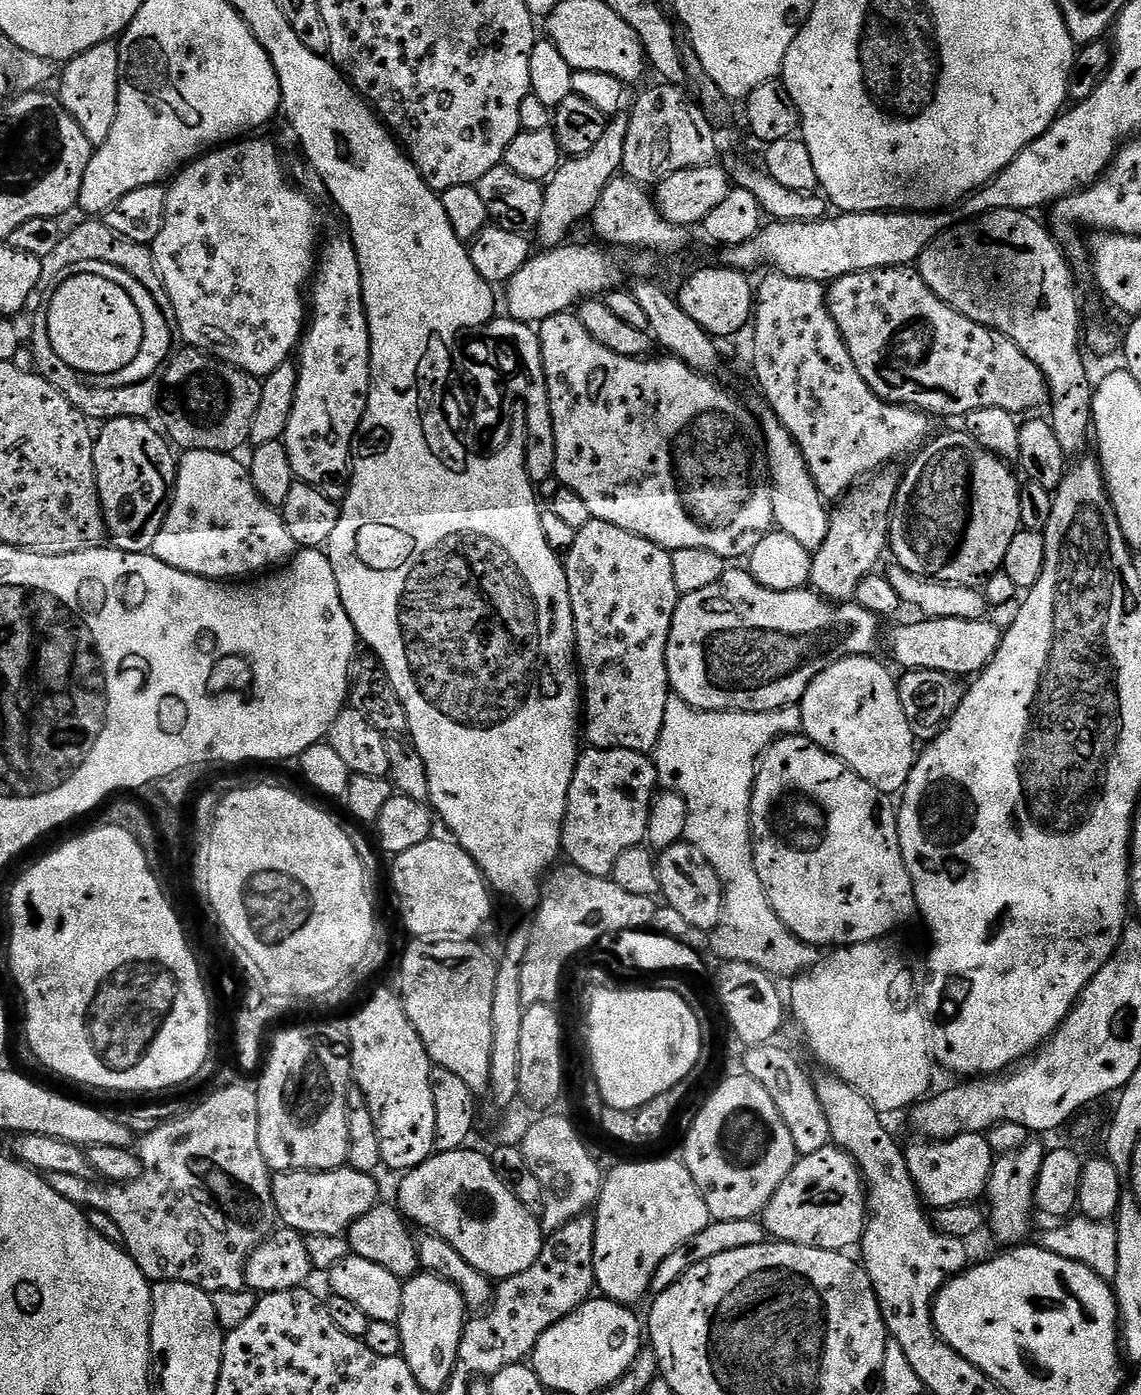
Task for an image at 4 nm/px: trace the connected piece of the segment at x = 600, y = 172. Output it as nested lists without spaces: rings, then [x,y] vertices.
[[[617,114],[611,117],[606,130],[595,146],[587,154],[565,159],[560,167],[544,184],[544,201],[542,202],[542,218],[534,233],[535,239],[544,243],[545,249],[558,248],[569,239],[568,236],[580,224],[591,217],[598,206],[598,198],[602,198],[602,190],[615,180],[624,167],[626,154],[626,130],[628,117]]]

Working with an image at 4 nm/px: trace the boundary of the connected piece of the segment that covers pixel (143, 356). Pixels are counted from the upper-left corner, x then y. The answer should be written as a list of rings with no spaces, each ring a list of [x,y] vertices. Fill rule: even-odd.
[[[78,262],[78,266],[66,266],[64,272],[65,277],[81,276],[82,274],[94,274],[94,278],[106,278],[110,282],[122,286],[122,290],[126,290],[126,294],[130,294],[130,302],[134,302],[134,307],[138,309],[138,314],[142,318],[142,346],[138,346],[138,354],[134,358],[134,362],[130,362],[130,366],[118,370],[113,376],[99,377],[99,387],[121,388],[148,382],[156,371],[157,375],[167,365],[174,352],[174,347],[172,348],[174,328],[170,323],[169,313],[160,309],[156,301],[157,297],[150,294],[150,290],[146,290],[146,286],[142,286],[142,282],[138,282],[138,278],[134,278],[134,274],[126,274],[126,270],[122,270],[118,266],[109,266],[107,262]]]

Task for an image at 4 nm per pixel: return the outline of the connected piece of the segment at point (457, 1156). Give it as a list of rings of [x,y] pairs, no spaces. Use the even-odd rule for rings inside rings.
[[[462,1147],[456,1152],[436,1152],[429,1160],[422,1162],[422,1166],[403,1173],[399,1177],[398,1208],[417,1229],[424,1228],[420,1230],[450,1242],[450,1246],[454,1246],[465,1262],[474,1266],[474,1270],[499,1282],[514,1274],[522,1274],[522,1270],[530,1270],[530,1266],[534,1266],[546,1233],[541,1228],[537,1213],[522,1206],[522,1202],[518,1202],[518,1198],[514,1198],[514,1194],[502,1186],[498,1174],[494,1174],[491,1159],[485,1153],[483,1156],[480,1152],[468,1151],[467,1147]]]

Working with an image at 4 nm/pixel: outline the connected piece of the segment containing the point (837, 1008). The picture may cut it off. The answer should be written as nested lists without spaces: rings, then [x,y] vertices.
[[[675,694],[669,695],[666,702],[666,718],[664,725],[660,731],[660,740],[656,743],[654,749],[654,763],[656,765],[656,774],[661,785],[664,784],[668,788],[673,788],[675,795],[684,801],[688,817],[686,818],[686,830],[684,831],[683,839],[689,844],[698,846],[698,850],[702,850],[702,854],[706,854],[706,862],[710,862],[710,866],[714,866],[714,870],[718,874],[718,878],[724,887],[724,909],[722,910],[722,918],[718,922],[718,926],[710,934],[710,948],[721,956],[721,961],[727,962],[746,962],[750,966],[758,966],[763,972],[767,972],[773,978],[781,978],[780,976],[796,976],[799,972],[804,972],[807,968],[812,968],[809,972],[804,972],[792,984],[792,1000],[790,996],[790,1012],[796,1015],[796,1020],[800,1023],[800,1028],[804,1031],[804,1036],[808,1039],[808,1044],[812,1047],[812,1052],[818,1059],[824,1063],[823,1067],[834,1073],[838,1078],[842,1078],[850,1086],[854,1086],[854,1090],[861,1092],[881,1114],[889,1114],[888,1112],[900,1112],[911,1109],[913,1106],[920,1103],[929,1095],[928,1087],[932,1084],[932,1064],[934,1068],[934,1048],[933,1045],[928,1045],[928,1024],[924,1021],[924,1012],[920,1009],[920,1004],[916,1001],[916,980],[912,977],[912,972],[908,969],[908,956],[892,941],[892,938],[881,938],[879,940],[871,940],[865,944],[850,944],[846,948],[837,948],[829,951],[825,960],[820,960],[816,964],[817,949],[812,945],[804,943],[785,926],[778,918],[778,914],[774,914],[774,910],[770,906],[770,902],[764,893],[762,886],[762,878],[758,878],[758,870],[754,866],[754,854],[752,853],[752,787],[756,784],[756,773],[758,765],[768,747],[781,736],[794,736],[803,729],[802,714],[799,707],[793,706],[790,708],[779,708],[778,710],[770,710],[769,712],[703,712],[701,708],[692,708],[688,705],[681,696]]]

